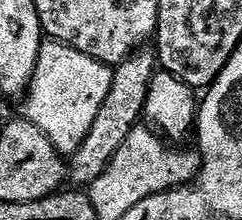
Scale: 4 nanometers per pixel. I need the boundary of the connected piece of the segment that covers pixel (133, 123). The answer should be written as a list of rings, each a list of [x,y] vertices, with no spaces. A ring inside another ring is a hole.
[[[142,47],[137,50],[136,53],[133,54],[132,57],[129,58],[128,61],[120,61],[117,66],[113,69],[113,78],[111,79],[111,91],[107,95],[107,99],[103,99],[103,107],[99,107],[99,115],[95,117],[95,123],[87,139],[83,141],[81,146],[79,147],[79,151],[75,151],[72,155],[68,158],[67,161],[67,177],[68,180],[71,182],[74,181],[74,186],[77,187],[88,187],[95,183],[95,179],[99,179],[99,175],[103,175],[103,171],[107,171],[107,167],[111,163],[111,159],[115,159],[115,151],[119,151],[119,147],[123,147],[123,143],[127,139],[127,135],[131,135],[131,131],[133,129],[138,128],[142,124],[143,118],[145,117],[145,104],[147,103],[148,92],[151,88],[151,81],[155,78],[155,75],[159,72],[159,62],[157,60],[157,54],[154,52],[152,48],[149,47]]]

